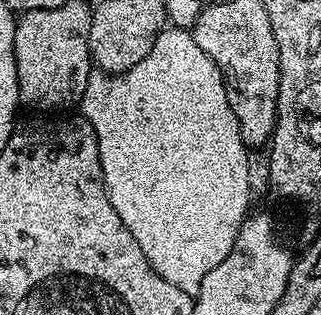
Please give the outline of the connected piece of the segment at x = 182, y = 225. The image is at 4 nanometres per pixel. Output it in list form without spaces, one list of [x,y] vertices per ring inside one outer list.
[[[168,27],[161,35],[157,35],[157,43],[153,43],[149,55],[145,55],[145,59],[141,59],[141,63],[137,63],[132,69],[112,74],[102,71],[92,72],[81,102],[81,116],[91,124],[99,140],[103,186],[107,188],[109,203],[113,203],[113,211],[121,215],[121,223],[129,227],[129,235],[137,239],[137,247],[145,251],[145,259],[149,259],[153,271],[157,271],[161,279],[169,279],[173,287],[181,287],[181,291],[186,293],[192,295],[199,293],[205,275],[209,275],[209,271],[213,271],[213,267],[217,267],[217,263],[221,263],[221,259],[225,259],[225,255],[233,251],[233,243],[239,238],[239,228],[252,208],[250,207],[251,169],[247,166],[249,147],[241,139],[237,115],[233,115],[233,107],[229,107],[225,83],[219,68],[213,63],[213,59],[209,59],[209,55],[205,55],[205,51],[201,51],[201,47],[197,47],[194,32]]]

